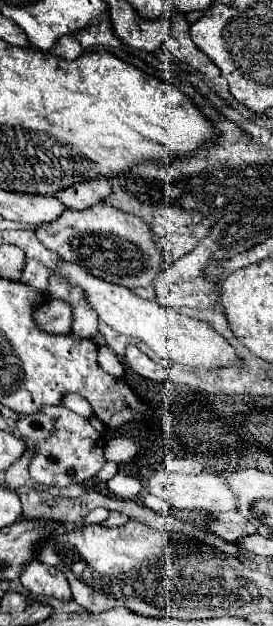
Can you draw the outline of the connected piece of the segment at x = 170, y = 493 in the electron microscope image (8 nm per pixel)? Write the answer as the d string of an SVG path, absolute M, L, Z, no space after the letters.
M161 471L155 477L151 477L145 485L149 493L155 493L163 499L169 499L173 507L187 509L187 511L207 511L207 513L219 513L219 511L237 511L237 497L233 491L223 483L221 477L203 473L203 475L181 475L173 471Z

